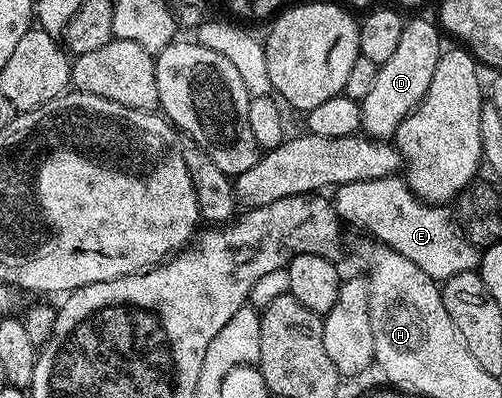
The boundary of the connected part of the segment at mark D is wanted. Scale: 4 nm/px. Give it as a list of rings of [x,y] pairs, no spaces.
[[[423,16],[417,17],[416,20],[408,19],[389,62],[379,65],[375,83],[361,102],[362,131],[372,140],[390,141],[397,126],[416,108],[421,98],[425,98],[429,82],[433,82],[433,70],[437,70],[437,62],[445,51],[445,43],[443,44],[442,38],[439,37],[440,25],[434,19],[431,20],[426,20]]]

